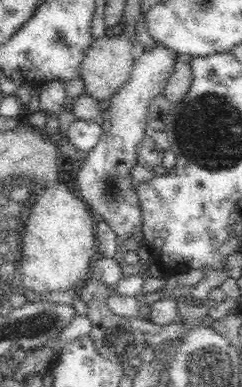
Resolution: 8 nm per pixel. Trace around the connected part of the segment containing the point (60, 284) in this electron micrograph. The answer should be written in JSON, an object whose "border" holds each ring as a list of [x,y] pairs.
{"border":[[[62,179],[55,183],[47,183],[38,191],[24,219],[27,225],[23,231],[23,261],[19,265],[22,291],[29,290],[41,296],[56,291],[78,290],[86,282],[97,255],[94,217],[88,205],[82,199],[73,196]]]}

